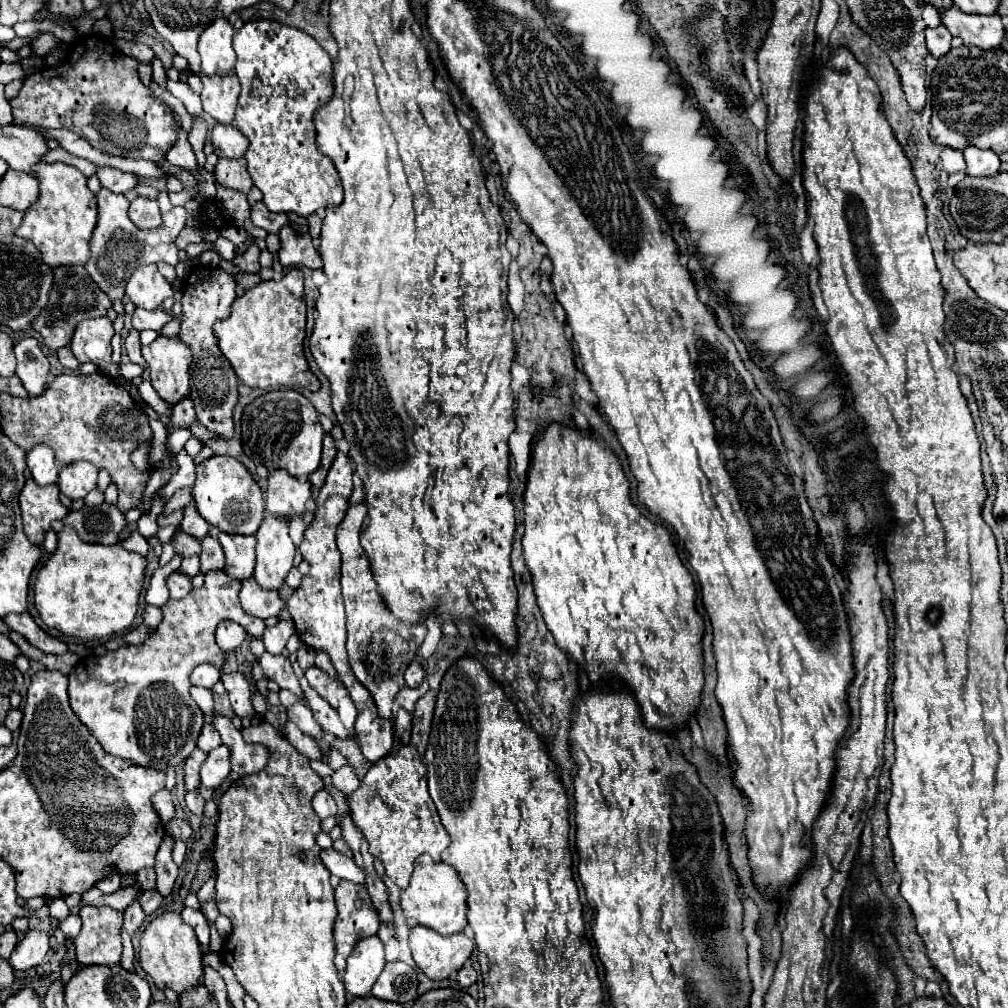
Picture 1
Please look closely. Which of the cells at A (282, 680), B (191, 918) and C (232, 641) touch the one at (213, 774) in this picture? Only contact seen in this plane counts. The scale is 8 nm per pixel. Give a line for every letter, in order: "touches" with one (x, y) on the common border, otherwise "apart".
A: apart
B: apart
C: apart

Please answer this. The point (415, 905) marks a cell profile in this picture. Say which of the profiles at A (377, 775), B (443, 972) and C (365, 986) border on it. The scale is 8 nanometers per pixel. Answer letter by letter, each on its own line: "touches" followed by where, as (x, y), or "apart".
A: touches (413, 866)
B: touches (437, 932)
C: apart

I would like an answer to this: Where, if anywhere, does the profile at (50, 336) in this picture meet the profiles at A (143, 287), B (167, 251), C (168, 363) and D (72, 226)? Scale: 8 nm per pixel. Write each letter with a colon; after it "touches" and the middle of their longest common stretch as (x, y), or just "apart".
A: apart
B: touches (97, 285)
C: apart
D: touches (68, 264)

